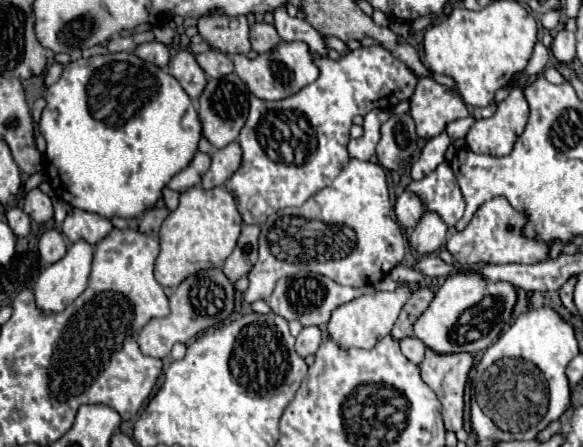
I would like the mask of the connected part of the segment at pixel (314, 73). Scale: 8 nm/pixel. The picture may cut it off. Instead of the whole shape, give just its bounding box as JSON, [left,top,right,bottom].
[232,42,318,100]

